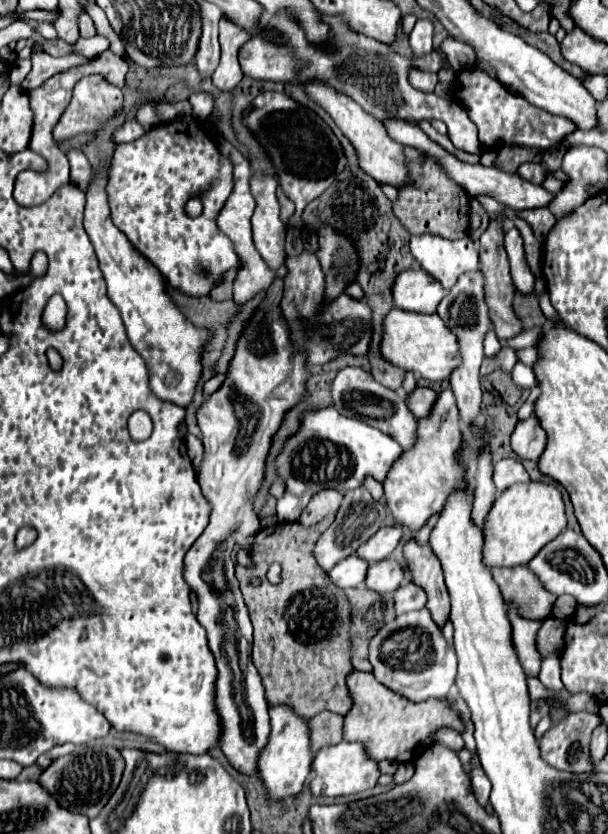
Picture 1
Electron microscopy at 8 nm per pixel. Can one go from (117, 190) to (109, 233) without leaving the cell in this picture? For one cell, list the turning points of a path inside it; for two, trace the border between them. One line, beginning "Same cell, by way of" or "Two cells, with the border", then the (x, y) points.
Two cells, with the border (108, 166), (109, 177), (107, 178), (106, 191), (113, 223), (128, 237), (132, 245), (139, 250), (141, 256), (145, 257), (158, 269), (166, 283)

